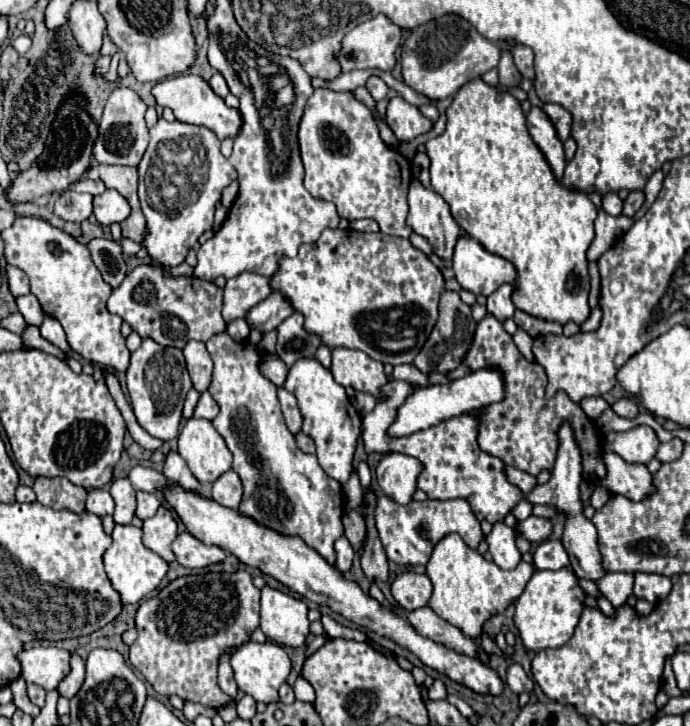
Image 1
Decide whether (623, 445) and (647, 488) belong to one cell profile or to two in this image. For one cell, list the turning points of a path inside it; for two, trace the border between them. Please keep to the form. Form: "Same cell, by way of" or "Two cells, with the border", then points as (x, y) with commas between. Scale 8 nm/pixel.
Two cells, with the border (603, 451), (614, 452), (615, 454), (621, 456), (621, 458), (623, 458), (625, 462), (634, 463), (634, 465), (647, 465)

